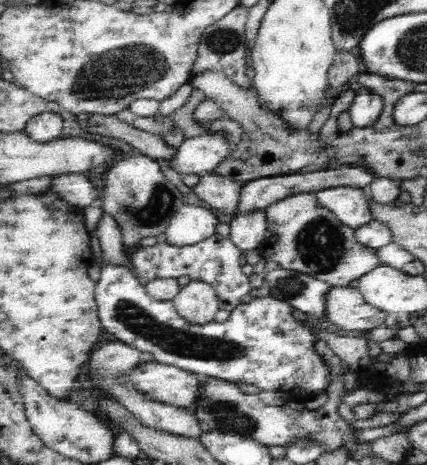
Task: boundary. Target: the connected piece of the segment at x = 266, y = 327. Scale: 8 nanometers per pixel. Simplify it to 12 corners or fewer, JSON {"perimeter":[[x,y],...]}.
{"perimeter":[[128,264],[100,269],[103,329],[161,365],[325,393],[315,332],[276,297],[190,324]]}

